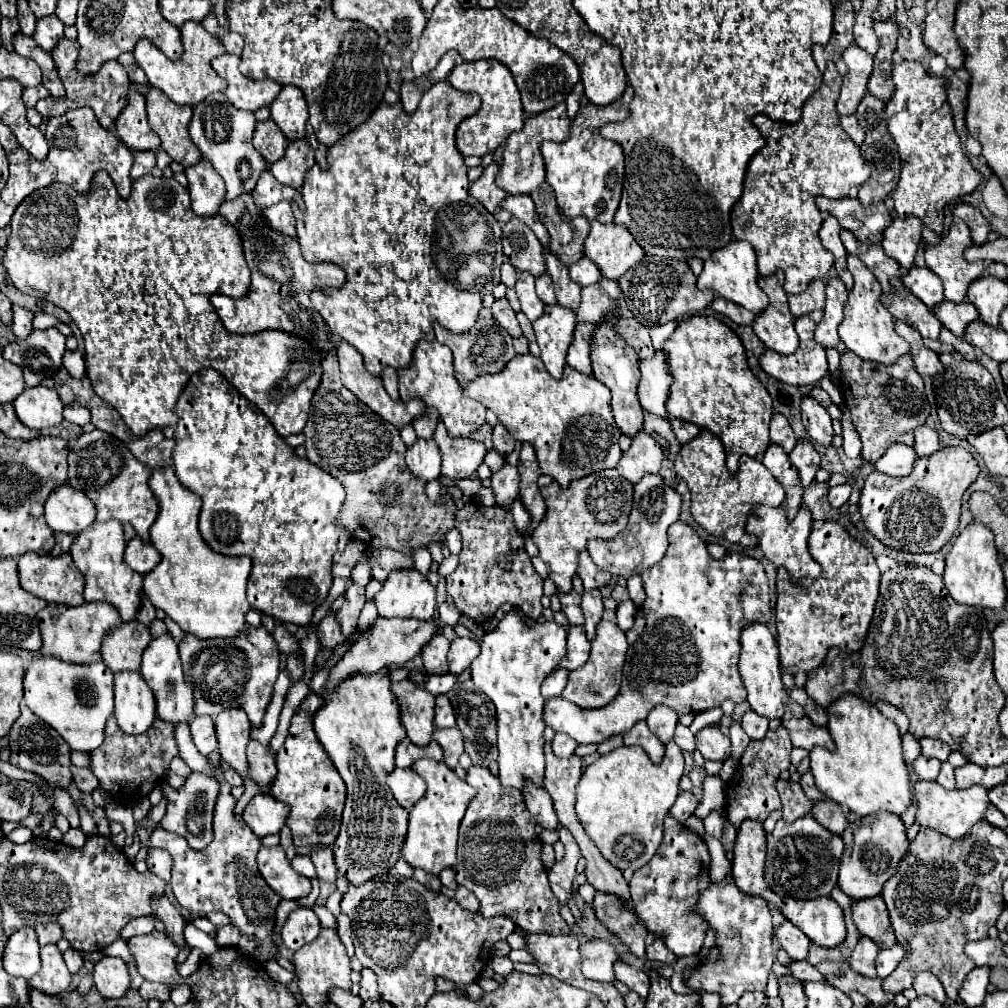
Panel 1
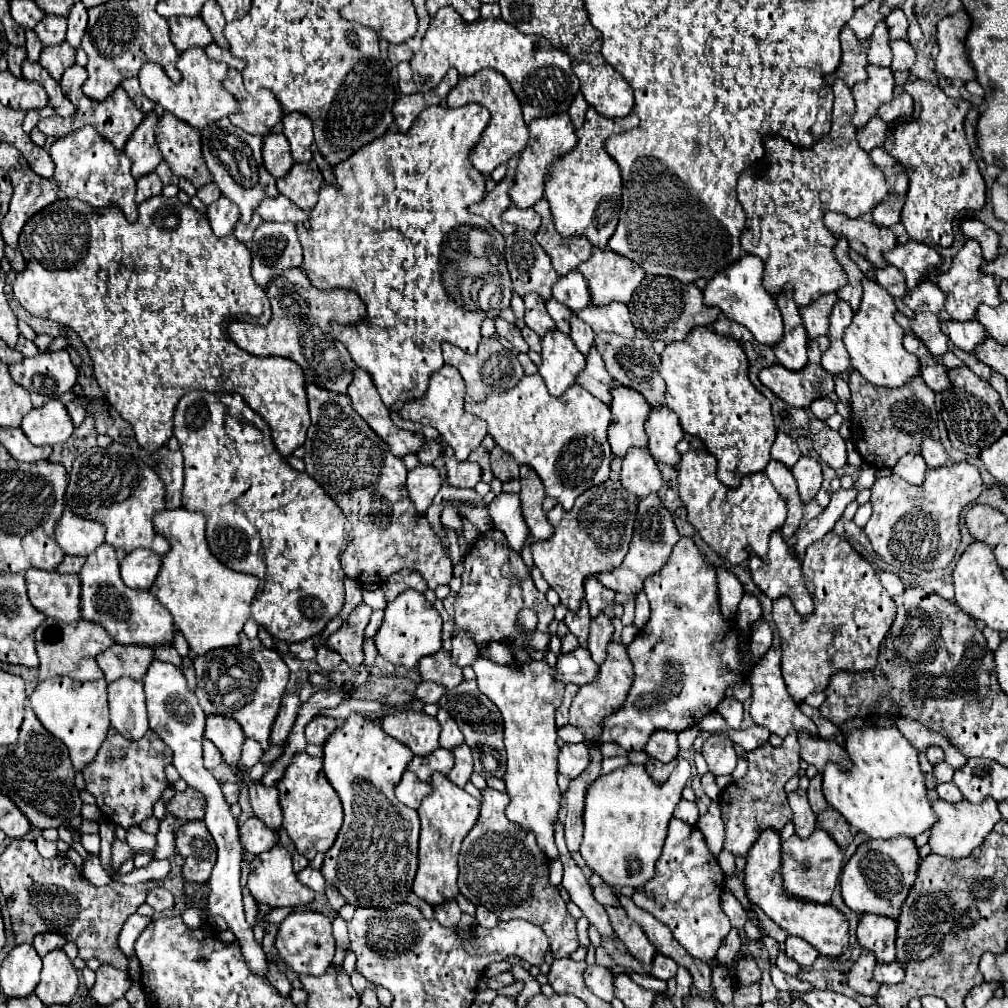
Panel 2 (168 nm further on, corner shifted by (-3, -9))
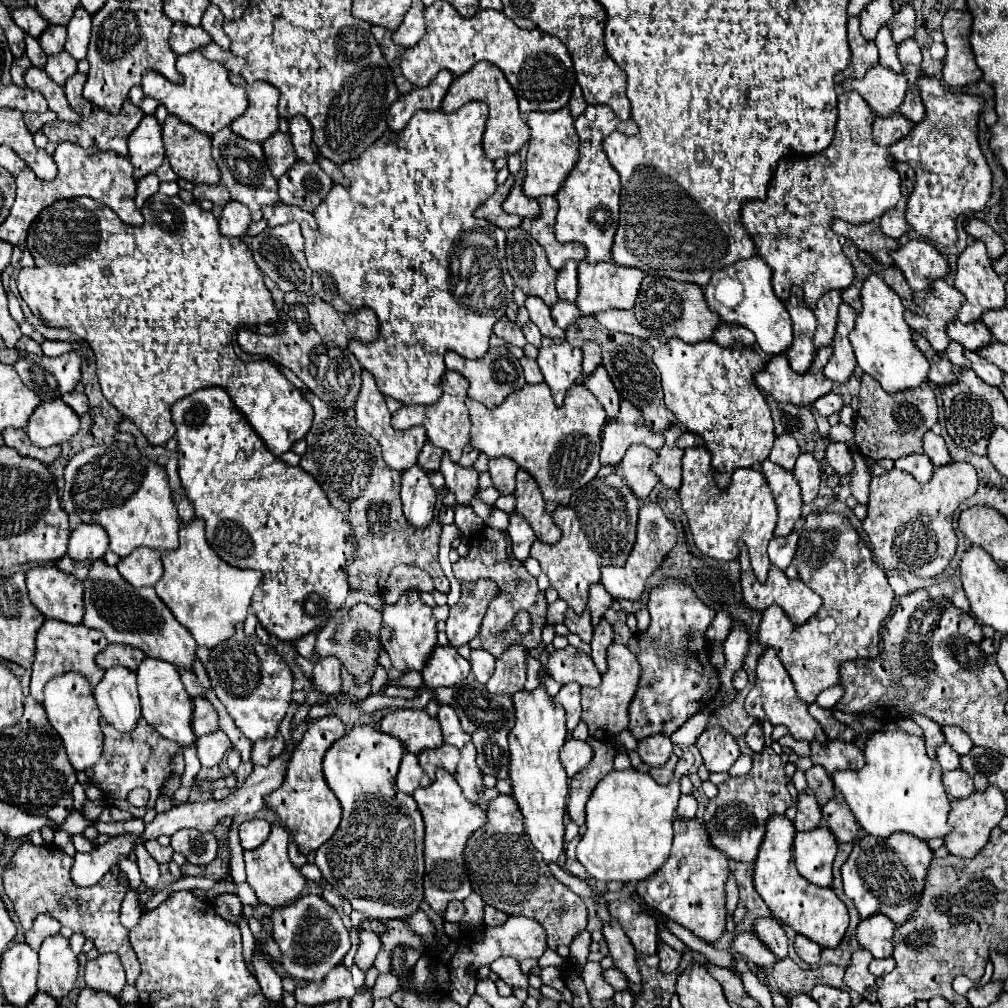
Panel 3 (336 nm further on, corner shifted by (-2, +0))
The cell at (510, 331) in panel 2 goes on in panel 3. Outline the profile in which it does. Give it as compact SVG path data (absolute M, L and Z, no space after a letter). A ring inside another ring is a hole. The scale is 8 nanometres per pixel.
M508 316L498 318L498 322L494 324L494 334L512 346L518 346L518 348L526 346L526 338L522 334L522 328L516 322L512 322Z

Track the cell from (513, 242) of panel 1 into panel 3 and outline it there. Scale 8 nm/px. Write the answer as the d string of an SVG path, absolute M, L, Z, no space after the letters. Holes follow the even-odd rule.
M512 228L506 236L506 260L514 284L520 286L524 294L540 296L548 306L552 306L558 300L554 288L556 270L548 264L546 252L522 228Z

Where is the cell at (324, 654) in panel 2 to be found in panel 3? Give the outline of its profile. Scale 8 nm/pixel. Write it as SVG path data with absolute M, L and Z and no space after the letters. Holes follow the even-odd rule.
M334 656L318 658L314 666L314 686L324 694L338 694L340 692L340 660Z

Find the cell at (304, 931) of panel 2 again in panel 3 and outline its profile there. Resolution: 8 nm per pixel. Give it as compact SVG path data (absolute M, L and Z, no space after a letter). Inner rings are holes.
M314 894L300 896L296 902L276 908L270 920L272 920L272 936L282 950L282 966L292 978L318 982L350 950L350 938L344 922L340 924L336 910L330 904L326 904L320 896Z

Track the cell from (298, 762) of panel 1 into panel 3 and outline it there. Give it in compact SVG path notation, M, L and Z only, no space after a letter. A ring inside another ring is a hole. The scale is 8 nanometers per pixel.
M338 716L310 720L300 744L292 754L282 786L266 796L266 804L280 816L280 822L288 828L302 854L318 850L326 840L332 838L332 834L340 824L340 816L342 816L340 802L324 780L322 758L330 748L330 744L340 736L344 736L344 732L346 732L344 724Z

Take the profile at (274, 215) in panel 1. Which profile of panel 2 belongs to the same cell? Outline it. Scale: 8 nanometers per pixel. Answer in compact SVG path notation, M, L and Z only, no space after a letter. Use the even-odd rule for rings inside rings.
M263 223L251 241L253 279L267 289L283 271L303 265L303 251L293 223Z

